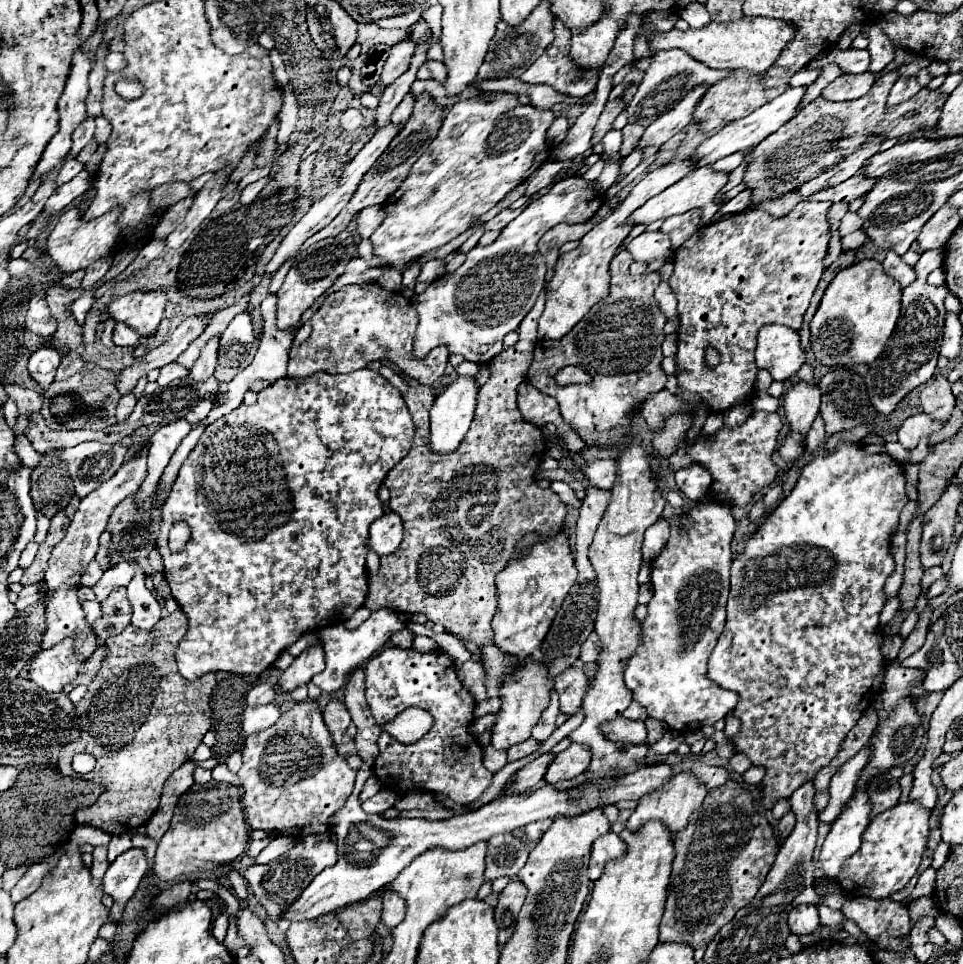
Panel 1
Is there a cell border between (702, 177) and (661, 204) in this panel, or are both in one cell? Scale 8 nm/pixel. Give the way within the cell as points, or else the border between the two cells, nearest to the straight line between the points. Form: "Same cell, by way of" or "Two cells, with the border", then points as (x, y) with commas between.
Same cell, by way of (683, 196)

